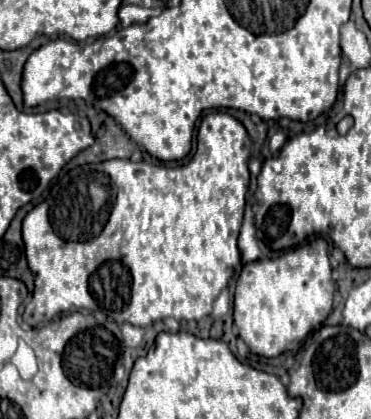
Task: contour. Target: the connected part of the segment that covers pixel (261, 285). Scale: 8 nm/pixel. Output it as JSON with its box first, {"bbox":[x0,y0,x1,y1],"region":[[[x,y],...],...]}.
{"bbox":[234,239,333,357],"region":[[[315,239],[301,243],[275,258],[247,263],[234,294],[234,325],[249,351],[259,357],[279,357],[291,343],[303,339],[321,325],[333,309],[333,279],[327,243]]]}

